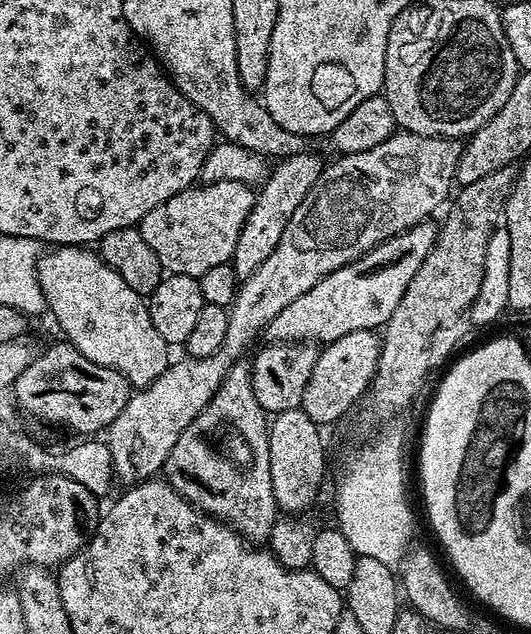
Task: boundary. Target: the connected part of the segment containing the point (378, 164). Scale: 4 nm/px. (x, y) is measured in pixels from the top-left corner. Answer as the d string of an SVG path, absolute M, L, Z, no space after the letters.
M396 130L371 150L336 157L333 163L330 161L314 186L306 192L301 205L294 210L273 254L269 254L265 262L240 283L238 294L228 309L229 325L225 339L216 353L201 359L183 356L177 362L172 361L165 374L161 374L161 378L157 378L148 388L138 389L129 398L125 410L121 410L117 418L113 418L111 427L106 429L105 439L113 456L116 481L120 485L130 486L141 480L158 477L162 473L163 463L169 458L169 450L173 450L177 438L181 438L181 430L185 430L185 426L189 426L189 422L193 422L193 418L201 414L203 407L210 402L215 391L221 386L225 375L235 364L240 363L255 334L260 335L268 322L294 299L311 290L321 278L327 277L333 270L361 258L361 254L373 250L381 242L407 232L413 226L430 221L431 215L439 207L442 209L452 195L451 184L456 183L455 171L462 152L463 144L458 139L422 136Z

